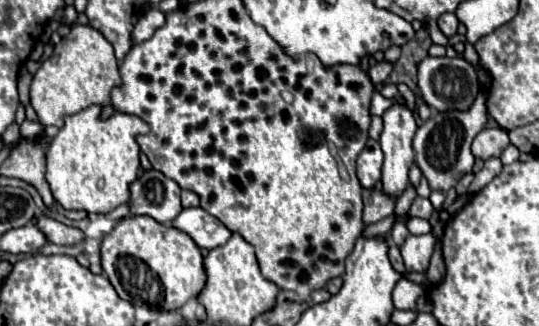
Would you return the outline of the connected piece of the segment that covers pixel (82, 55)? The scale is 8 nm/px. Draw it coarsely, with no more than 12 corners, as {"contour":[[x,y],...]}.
{"contour":[[74,23],[32,77],[42,125],[92,103],[112,115],[112,45]]}

